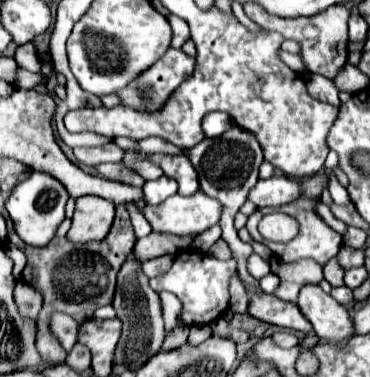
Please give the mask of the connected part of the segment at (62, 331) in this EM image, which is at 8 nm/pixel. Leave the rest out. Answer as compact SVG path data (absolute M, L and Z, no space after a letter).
M54 314L52 316L52 332L60 340L62 348L68 352L76 344L76 334L78 334L78 324L76 320L68 318L66 314Z

